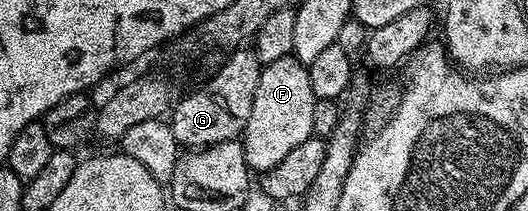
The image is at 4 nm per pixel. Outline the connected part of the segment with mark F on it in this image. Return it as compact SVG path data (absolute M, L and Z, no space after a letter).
M291 55L263 65L260 83L256 83L256 95L252 99L252 115L248 115L248 123L240 138L251 170L267 173L280 163L280 159L296 151L304 139L315 136L312 127L314 102L309 71L297 57Z

